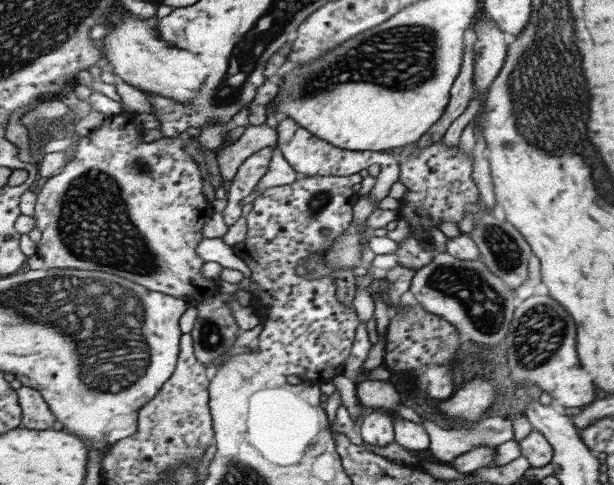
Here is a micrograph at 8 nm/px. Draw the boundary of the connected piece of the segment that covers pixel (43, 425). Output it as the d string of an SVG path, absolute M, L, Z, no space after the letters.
M24 385L17 392L23 410L22 428L45 430L60 427L59 419L52 413L42 393Z

